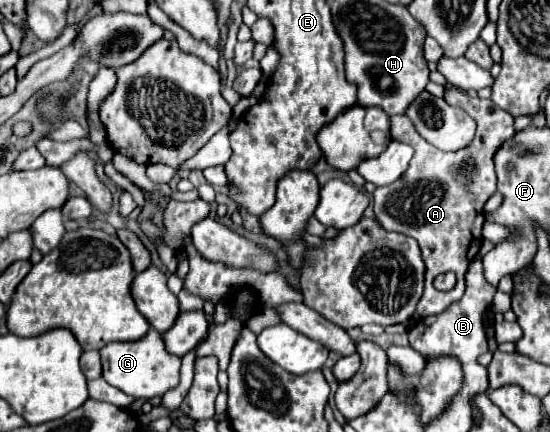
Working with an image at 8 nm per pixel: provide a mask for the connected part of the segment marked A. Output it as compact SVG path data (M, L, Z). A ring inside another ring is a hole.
M456 87L446 89L444 97L448 103L464 109L478 123L476 141L468 149L444 153L428 145L406 115L392 116L392 139L410 145L414 149L414 157L410 161L410 167L398 181L374 191L374 213L382 227L414 237L422 249L422 259L426 263L426 285L414 313L416 319L442 313L450 303L458 301L464 295L464 273L482 243L482 207L496 191L492 153L496 153L498 145L512 137L512 133L508 135L508 127L512 127L512 117L508 119L508 113L504 113L504 109L498 109L490 99L470 97L466 91L460 91ZM446 271L456 273L456 287L452 291L438 291L432 281L436 275Z

